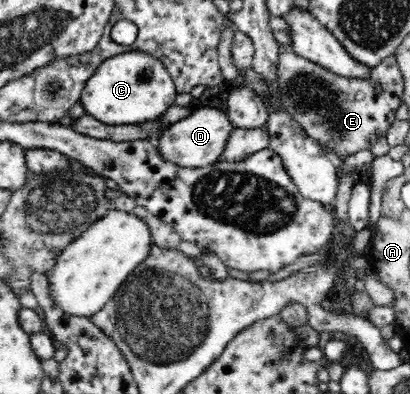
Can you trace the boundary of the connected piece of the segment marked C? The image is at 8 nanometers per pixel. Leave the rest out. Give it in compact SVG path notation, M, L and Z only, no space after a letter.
M132 50L105 59L94 71L94 75L90 75L90 79L86 79L86 85L84 85L78 103L84 108L84 113L106 125L136 125L160 118L171 106L175 105L176 96L177 90L168 70L164 68L164 64L144 52Z

